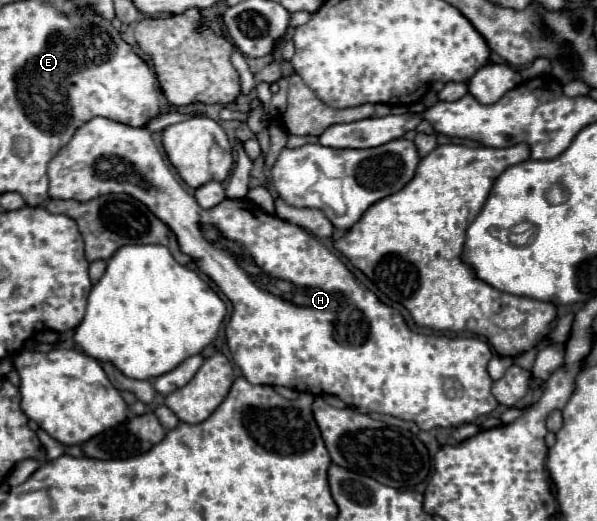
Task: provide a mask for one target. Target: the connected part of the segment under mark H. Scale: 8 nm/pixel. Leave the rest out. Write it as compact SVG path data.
M95 117L79 127L73 139L55 155L47 175L51 199L91 201L107 193L127 193L143 201L143 205L175 233L181 251L197 263L199 271L205 273L235 307L225 335L233 361L249 383L281 385L311 395L335 395L359 413L391 415L413 421L425 431L471 423L497 409L499 403L491 393L493 381L487 373L487 363L493 353L485 341L413 333L401 313L383 305L321 241L299 225L263 213L249 199L247 207L245 199L223 199L205 211L169 171L147 127L135 129L107 121L105 117Z

